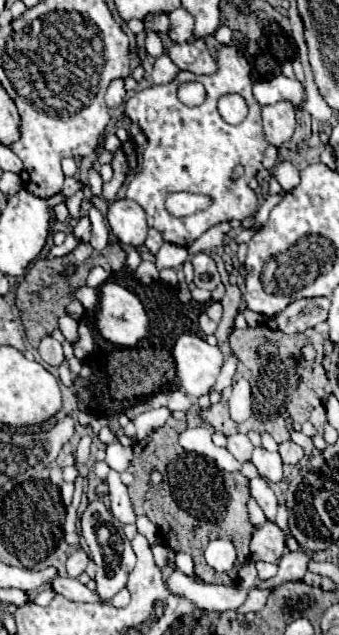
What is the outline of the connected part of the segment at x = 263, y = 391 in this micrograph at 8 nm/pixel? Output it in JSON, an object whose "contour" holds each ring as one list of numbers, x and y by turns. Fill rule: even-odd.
{"contour":[[257,325,257,327,247,327,247,329,233,329,229,337,229,349,235,353,239,359,237,363,237,375,235,379,247,377,251,381,251,393,253,393,253,415,245,423,235,423,231,421,227,413,227,393,223,393,223,399,217,405,211,405,207,411,201,411,201,417,215,429,225,435,231,435,233,431,269,431,277,443,289,441,289,431,285,427,285,419,291,419,293,427,301,427,303,421,309,419,309,413,321,399,315,395,315,375,313,369,305,369,305,359,301,355,301,347,313,345,313,347,323,347,323,337,315,329,307,329,297,335,285,335,279,329,269,329,267,325],[265,341,275,341,279,345,279,353,271,357,263,357,257,353,257,347],[257,419,261,419,261,427,257,427]]}

